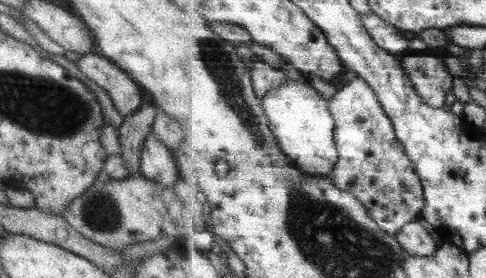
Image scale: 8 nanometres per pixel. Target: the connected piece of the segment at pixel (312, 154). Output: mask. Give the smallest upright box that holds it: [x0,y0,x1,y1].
[262,77,339,177]

